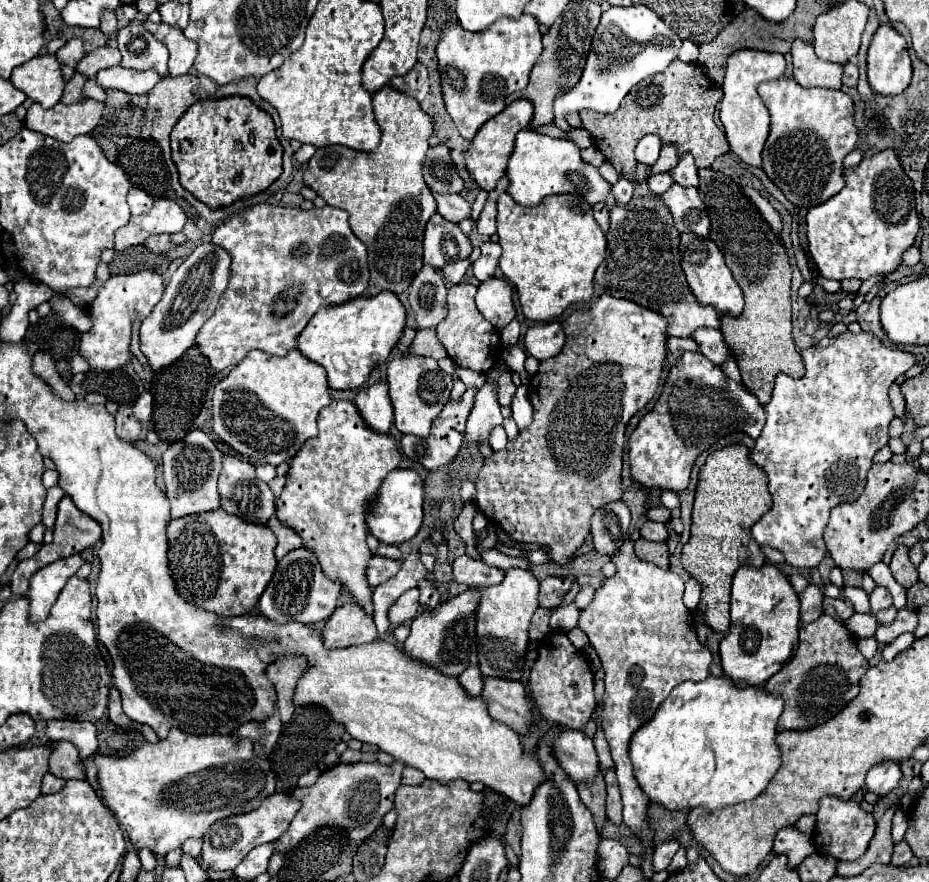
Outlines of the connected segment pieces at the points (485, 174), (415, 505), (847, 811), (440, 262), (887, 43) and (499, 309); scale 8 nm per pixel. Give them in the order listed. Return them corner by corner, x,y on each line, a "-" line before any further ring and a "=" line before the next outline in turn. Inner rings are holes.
514,100
510,106
506,106
498,116
494,116
490,122
486,122
474,136
474,140
470,142
470,148
466,152
466,168
470,172
470,176
474,178
474,182
480,186
480,190
490,192
496,182
504,176
508,158
514,150
514,136
530,126
532,120
532,104
528,100
=
396,468
382,480
378,494
368,504
366,526
372,536
376,536
382,544
402,544
416,536
424,518
424,486
422,478
414,470
=
824,796
820,800
820,810
818,810
816,818
818,818
816,828
812,832
814,846
820,854
830,854
836,860
856,860
856,858
860,858
866,852
868,842
872,840
874,828
876,828
872,814
862,810
858,802
842,800
842,798
836,798
836,796
828,796
828,798
=
438,212
428,220
424,230
424,262
442,268
448,262
468,258
472,252
472,244
468,236
458,228
458,224
450,224
=
882,24
868,48
868,80
874,92
884,96
900,94
912,78
912,62
902,34
=
490,278
478,286
476,306
480,314
498,330
508,326
508,322
516,316
512,306
512,288
500,278

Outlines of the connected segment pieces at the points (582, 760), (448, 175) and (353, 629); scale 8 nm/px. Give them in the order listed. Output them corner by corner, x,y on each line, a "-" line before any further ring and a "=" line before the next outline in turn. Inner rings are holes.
562,730
550,742
550,752
568,772
570,780
592,782
598,770
598,756
594,742
580,730
=
446,144
430,146
424,160
424,180
432,192
454,192
458,194
464,186
458,170
450,158
450,150
=
350,602
334,610
326,628
322,630
326,648
348,648
374,642
378,636
372,616
366,616
358,604

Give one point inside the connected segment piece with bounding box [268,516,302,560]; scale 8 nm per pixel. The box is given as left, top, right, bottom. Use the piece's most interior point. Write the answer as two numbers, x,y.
287,540

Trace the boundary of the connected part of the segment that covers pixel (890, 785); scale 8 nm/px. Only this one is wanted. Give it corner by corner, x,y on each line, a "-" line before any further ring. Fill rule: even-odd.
884,760
882,764
874,764
874,768
870,768
870,772
866,776
866,786
876,796
886,796
888,792
892,792
896,788
900,778
902,778
900,762

